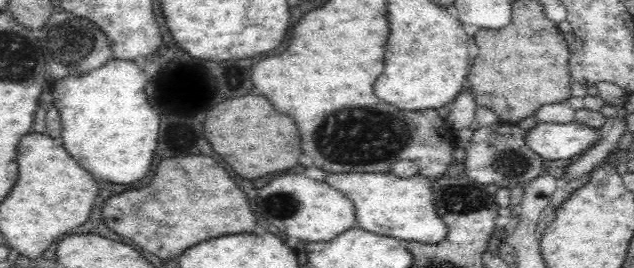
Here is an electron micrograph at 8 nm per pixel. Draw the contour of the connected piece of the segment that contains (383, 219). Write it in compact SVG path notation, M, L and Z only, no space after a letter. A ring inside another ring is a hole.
M390 172L327 173L324 182L339 190L353 201L359 227L371 233L391 236L403 242L417 241L427 244L441 242L447 236L447 225L437 214L434 182L416 173L411 178L399 178Z

